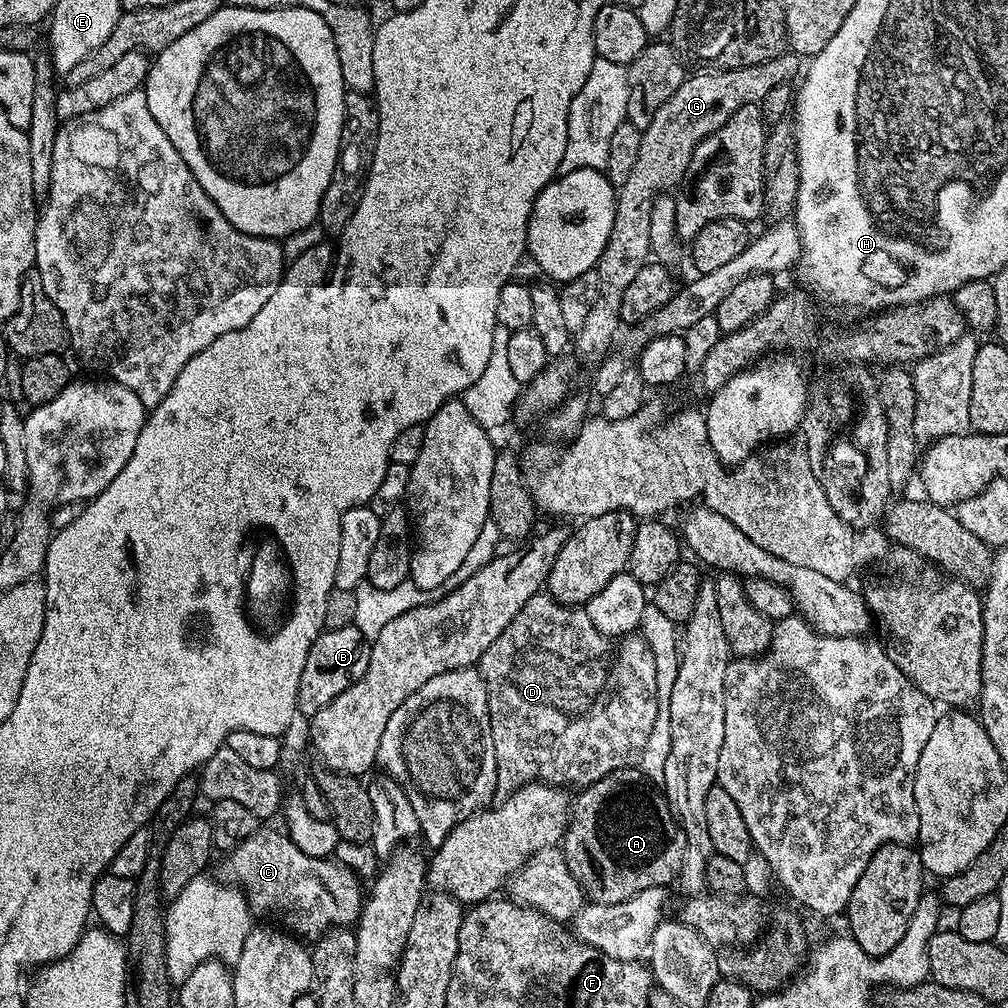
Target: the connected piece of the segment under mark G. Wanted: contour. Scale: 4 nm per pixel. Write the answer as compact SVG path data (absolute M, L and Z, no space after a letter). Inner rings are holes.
M785 54L745 68L700 70L697 76L689 75L684 79L682 86L678 86L678 90L674 90L674 94L670 94L662 106L658 106L650 126L642 129L642 150L638 150L638 162L634 162L630 178L626 178L626 182L618 189L612 233L594 269L600 279L598 299L588 311L586 322L582 322L574 334L574 352L576 348L580 356L601 355L608 350L606 348L616 331L622 328L622 294L626 294L632 279L641 272L642 266L650 262L652 256L651 206L657 195L674 189L672 187L675 184L685 183L696 145L719 130L741 106L760 102L774 86L789 83L791 76L801 71L800 64L802 68L801 57Z

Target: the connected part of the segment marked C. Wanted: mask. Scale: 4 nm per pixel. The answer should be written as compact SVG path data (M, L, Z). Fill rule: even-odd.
M272 826L261 827L254 834L250 834L250 838L246 838L237 848L231 849L227 853L228 860L220 864L219 875L227 878L244 893L253 917L265 916L268 919L265 921L308 942L319 940L330 926L355 925L360 919L366 899L365 893L360 893L359 878L346 865L339 864L336 858L302 854L302 850L298 850L298 846L294 846L294 842L283 831L275 832L268 827Z

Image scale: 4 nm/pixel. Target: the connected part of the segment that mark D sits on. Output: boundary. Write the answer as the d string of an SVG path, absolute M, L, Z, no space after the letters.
M537 594L518 610L518 614L494 638L494 642L480 659L478 671L484 678L484 689L488 692L488 711L486 713L486 728L494 742L494 758L496 759L496 796L503 798L512 792L517 792L522 785L533 782L543 782L557 786L580 784L587 786L606 778L619 768L635 765L640 759L642 750L646 746L646 738L650 738L650 730L654 730L654 718L658 718L658 698L654 686L654 654L644 640L643 635L633 634L623 638L602 634L590 622L587 611L583 607L571 604L560 604L547 594Z

